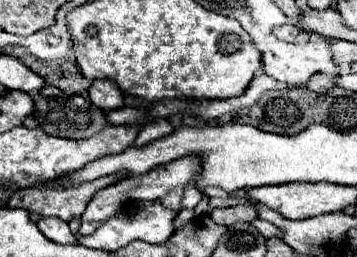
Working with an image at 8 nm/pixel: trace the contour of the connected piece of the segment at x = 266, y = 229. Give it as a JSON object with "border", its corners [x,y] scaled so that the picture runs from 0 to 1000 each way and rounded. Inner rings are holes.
{"border":[[[717,848],[717,856],[706,856],[706,879],[739,918],[739,926],[762,926],[762,918],[784,918],[784,895],[768,879],[768,872],[756,872],[756,864],[745,864],[745,856],[728,856],[728,848]]]}

